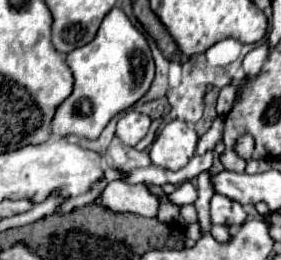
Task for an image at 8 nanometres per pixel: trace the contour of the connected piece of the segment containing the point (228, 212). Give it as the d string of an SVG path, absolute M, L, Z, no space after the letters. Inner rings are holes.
M216 193L210 201L210 221L212 225L240 227L246 221L246 213L240 203Z

